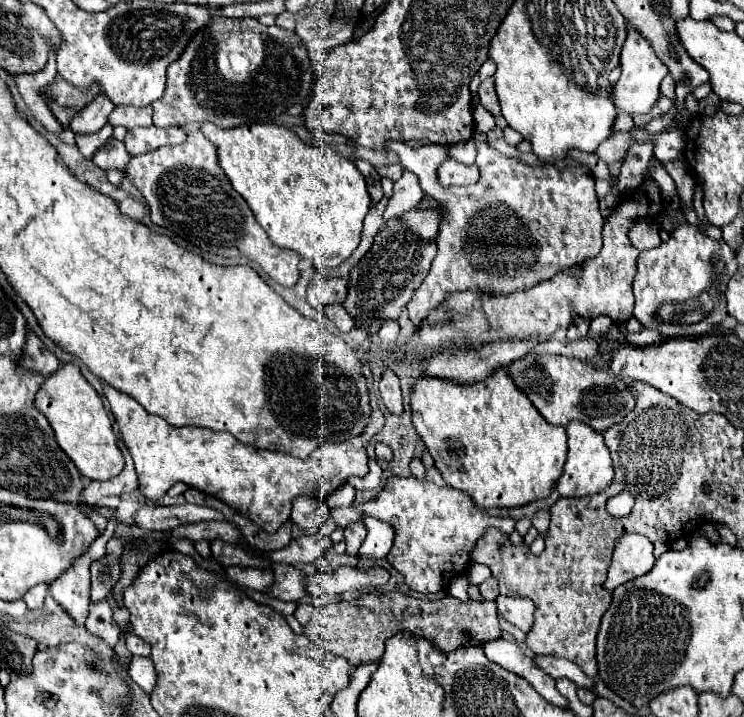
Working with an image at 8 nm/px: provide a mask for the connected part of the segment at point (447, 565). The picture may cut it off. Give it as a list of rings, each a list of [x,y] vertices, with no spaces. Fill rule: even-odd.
[[[389,477],[381,493],[363,507],[331,509],[331,519],[339,527],[361,521],[363,515],[371,515],[395,529],[395,543],[387,561],[405,577],[405,583],[419,593],[437,593],[445,585],[445,575],[465,571],[469,567],[469,553],[487,527],[497,527],[509,535],[517,523],[513,517],[493,517],[481,511],[463,491],[437,487],[433,481],[417,481],[415,477]]]

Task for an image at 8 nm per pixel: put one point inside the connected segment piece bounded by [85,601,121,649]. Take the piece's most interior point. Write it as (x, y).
(100, 623)

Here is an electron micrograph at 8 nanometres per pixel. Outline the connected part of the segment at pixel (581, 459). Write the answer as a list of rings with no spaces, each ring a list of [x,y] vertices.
[[[571,421],[565,429],[567,429],[567,437],[569,437],[569,453],[567,453],[565,471],[559,477],[555,491],[561,497],[587,497],[587,495],[605,491],[613,481],[613,465],[611,465],[609,449],[605,447],[603,435],[579,421]]]

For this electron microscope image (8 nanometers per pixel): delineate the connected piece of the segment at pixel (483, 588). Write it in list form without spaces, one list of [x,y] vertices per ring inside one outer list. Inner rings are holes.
[[[489,577],[487,581],[483,581],[479,585],[479,593],[487,599],[487,601],[493,601],[497,595],[499,595],[499,589],[497,589],[497,583],[495,583],[495,577]]]

